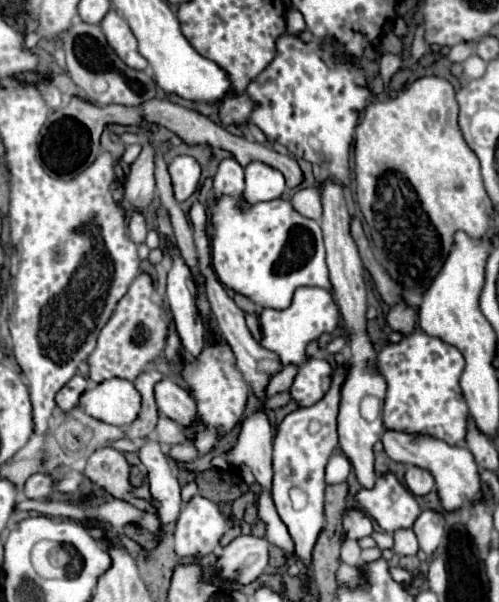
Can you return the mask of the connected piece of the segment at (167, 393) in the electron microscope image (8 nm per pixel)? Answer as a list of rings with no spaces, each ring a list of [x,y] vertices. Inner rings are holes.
[[[162,378],[162,382],[154,386],[154,398],[156,398],[156,406],[160,414],[172,418],[180,426],[190,424],[194,428],[202,428],[202,424],[196,422],[196,416],[194,416],[196,412],[194,400],[184,388],[174,384],[170,378]]]

